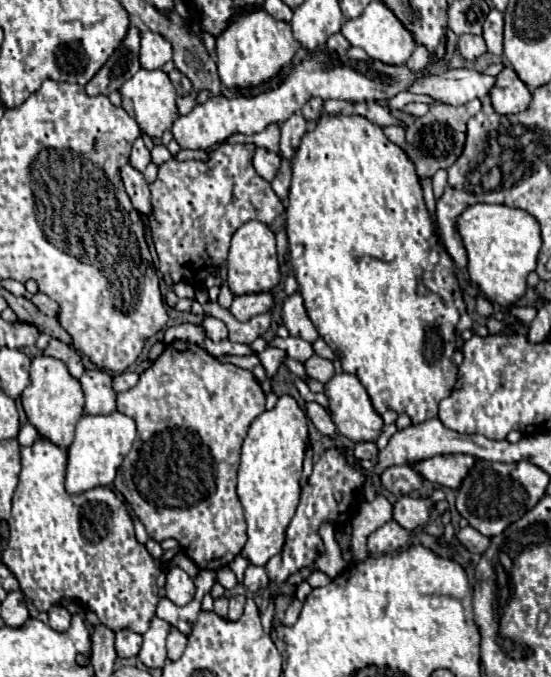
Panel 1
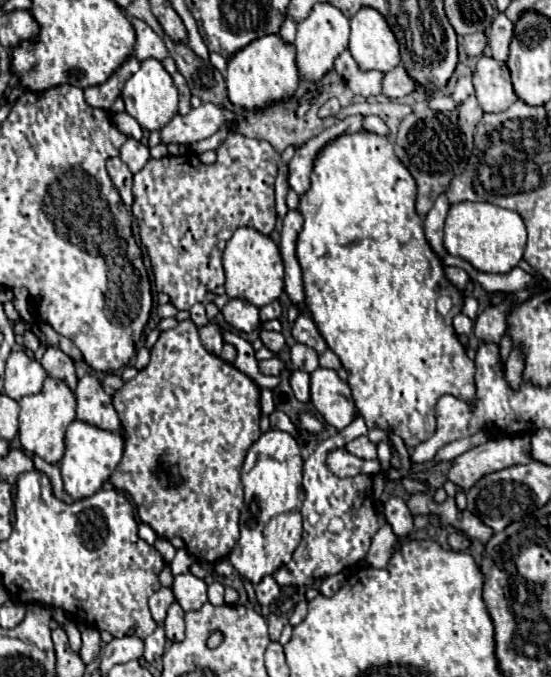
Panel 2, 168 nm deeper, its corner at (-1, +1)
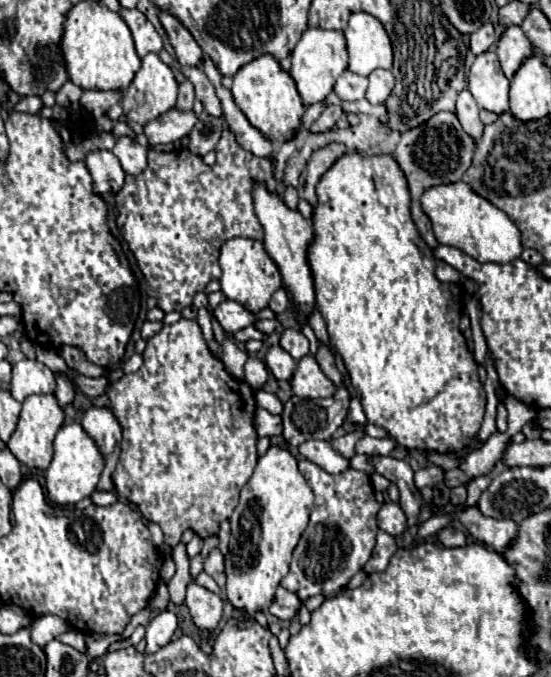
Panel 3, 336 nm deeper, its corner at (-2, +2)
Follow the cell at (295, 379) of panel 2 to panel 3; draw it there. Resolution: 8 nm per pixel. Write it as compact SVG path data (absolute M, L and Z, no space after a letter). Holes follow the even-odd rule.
M272 346L266 354L266 366L270 366L272 374L278 380L292 380L294 372L296 372L296 360L284 352L280 346Z

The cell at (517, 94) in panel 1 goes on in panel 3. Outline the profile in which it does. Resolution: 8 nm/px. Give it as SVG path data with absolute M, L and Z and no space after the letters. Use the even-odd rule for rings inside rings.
M482 52L476 56L468 72L468 90L480 108L494 114L508 112L508 78L500 70L494 52Z

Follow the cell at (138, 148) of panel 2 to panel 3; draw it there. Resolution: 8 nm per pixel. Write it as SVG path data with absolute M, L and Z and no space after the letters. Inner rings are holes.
M126 136L118 138L118 142L116 142L112 152L118 156L118 160L120 160L120 164L122 164L126 174L134 174L136 176L136 174L140 174L146 168L148 148L140 146L132 138L126 138Z

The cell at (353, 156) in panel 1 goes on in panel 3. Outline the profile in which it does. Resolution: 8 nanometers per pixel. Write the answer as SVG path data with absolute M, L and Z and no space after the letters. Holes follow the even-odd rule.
M346 152L342 154L332 168L324 172L316 186L316 196L318 204L314 206L312 214L312 228L314 228L314 240L308 246L308 266L312 270L314 278L314 290L316 290L316 308L324 316L330 344L334 350L342 356L344 366L350 374L352 386L358 392L358 398L362 402L364 414L370 424L382 426L388 430L388 434L404 448L414 448L414 450L462 450L464 446L472 444L476 432L480 430L482 418L484 418L484 408L486 408L486 392L478 376L478 366L472 356L472 352L466 346L466 340L462 332L458 330L458 318L460 318L460 306L456 306L456 300L452 292L436 278L434 268L436 268L436 258L428 244L420 238L416 232L416 226L410 218L410 190L406 176L394 156L390 154L378 154L378 156L360 156L358 152Z

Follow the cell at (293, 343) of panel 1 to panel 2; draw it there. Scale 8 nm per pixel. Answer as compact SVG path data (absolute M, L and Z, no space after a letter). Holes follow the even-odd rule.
M261 329L259 337L261 337L263 345L265 345L269 351L273 351L273 353L277 353L277 351L281 351L281 349L285 347L285 337L283 337L281 333L275 333L275 331Z

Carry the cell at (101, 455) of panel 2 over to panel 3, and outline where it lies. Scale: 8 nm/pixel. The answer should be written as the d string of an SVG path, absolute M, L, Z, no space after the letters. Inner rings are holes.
M80 424L62 426L54 440L52 464L46 470L48 498L56 504L76 504L88 498L96 490L102 470L104 470L104 454L100 452L96 440L90 438Z

